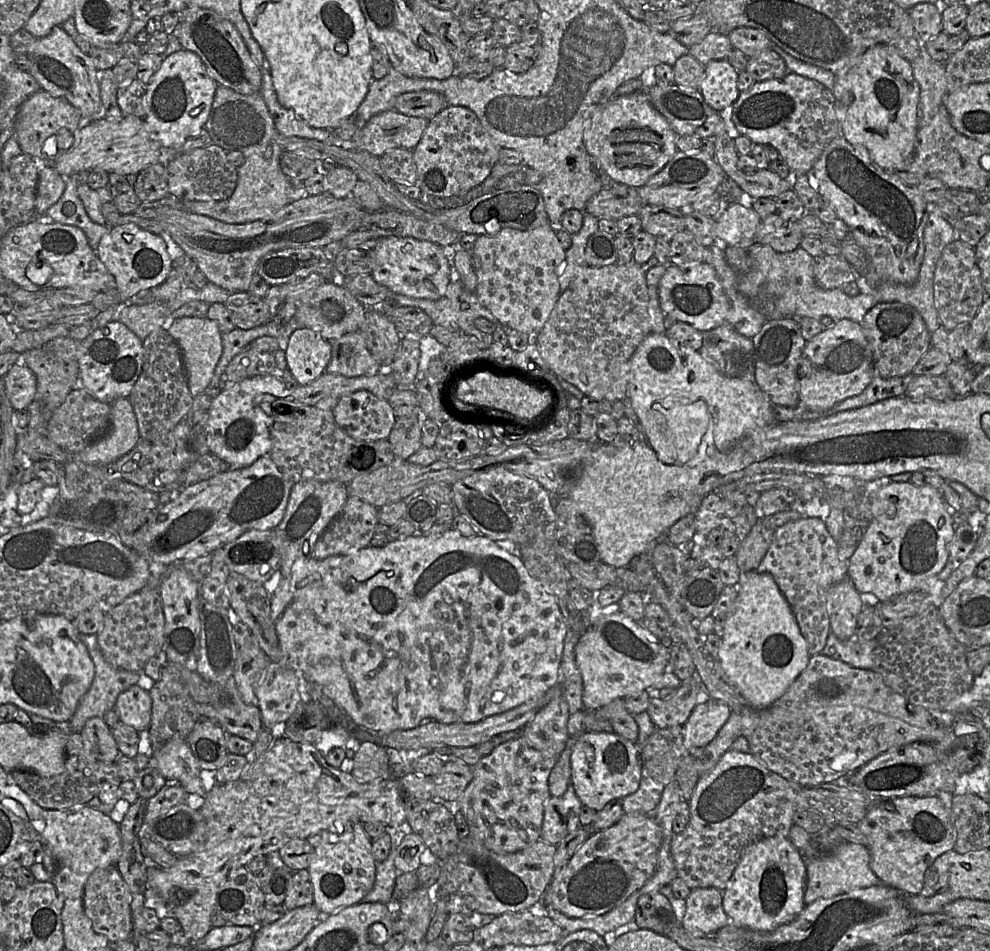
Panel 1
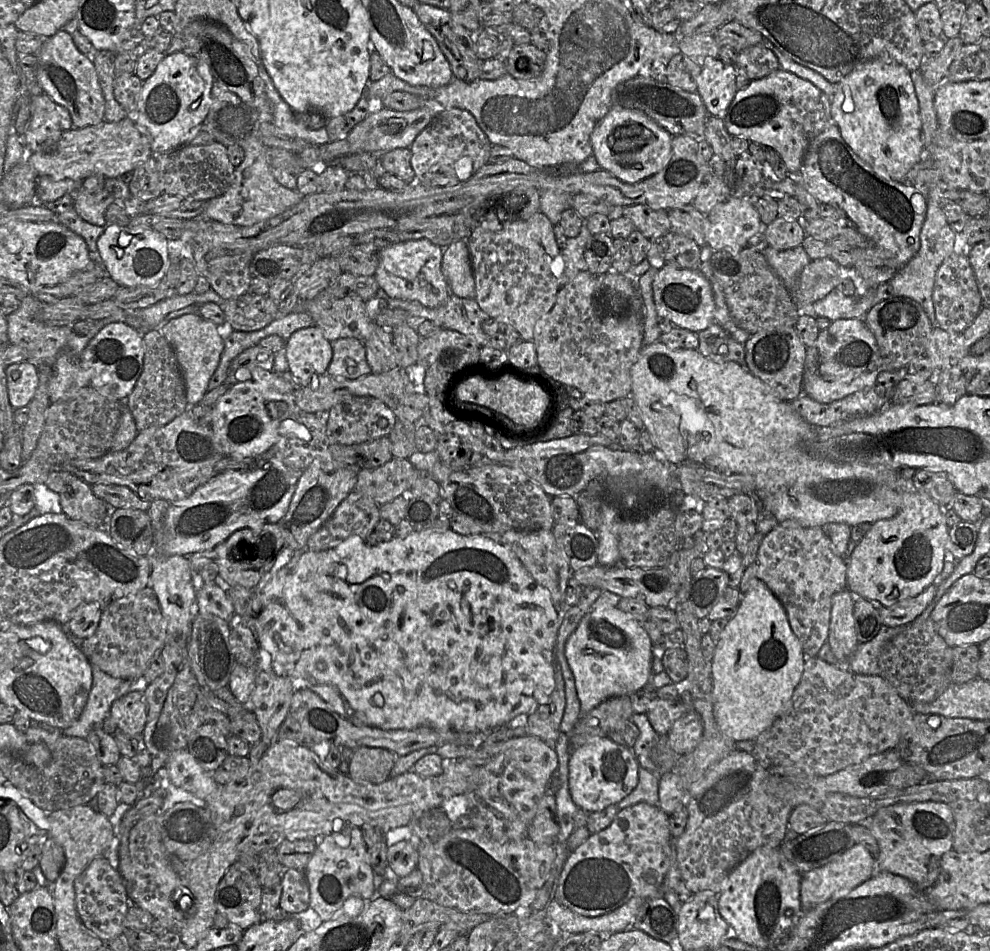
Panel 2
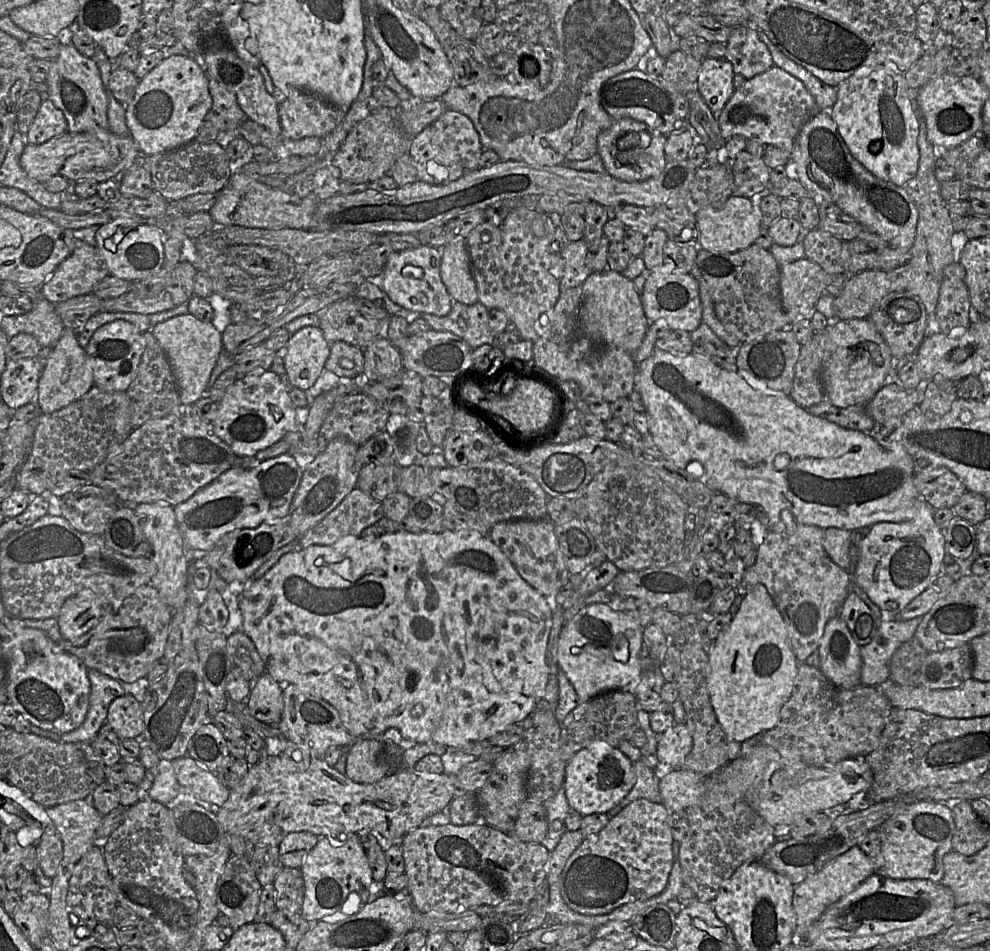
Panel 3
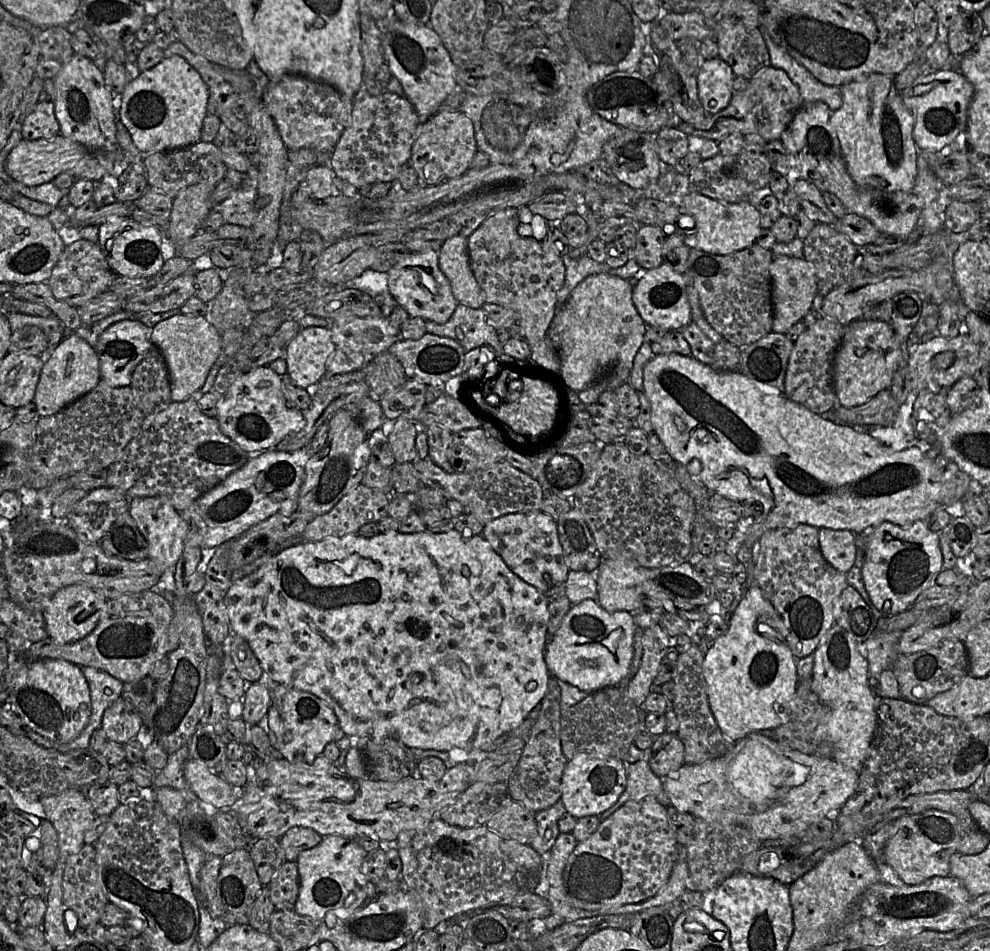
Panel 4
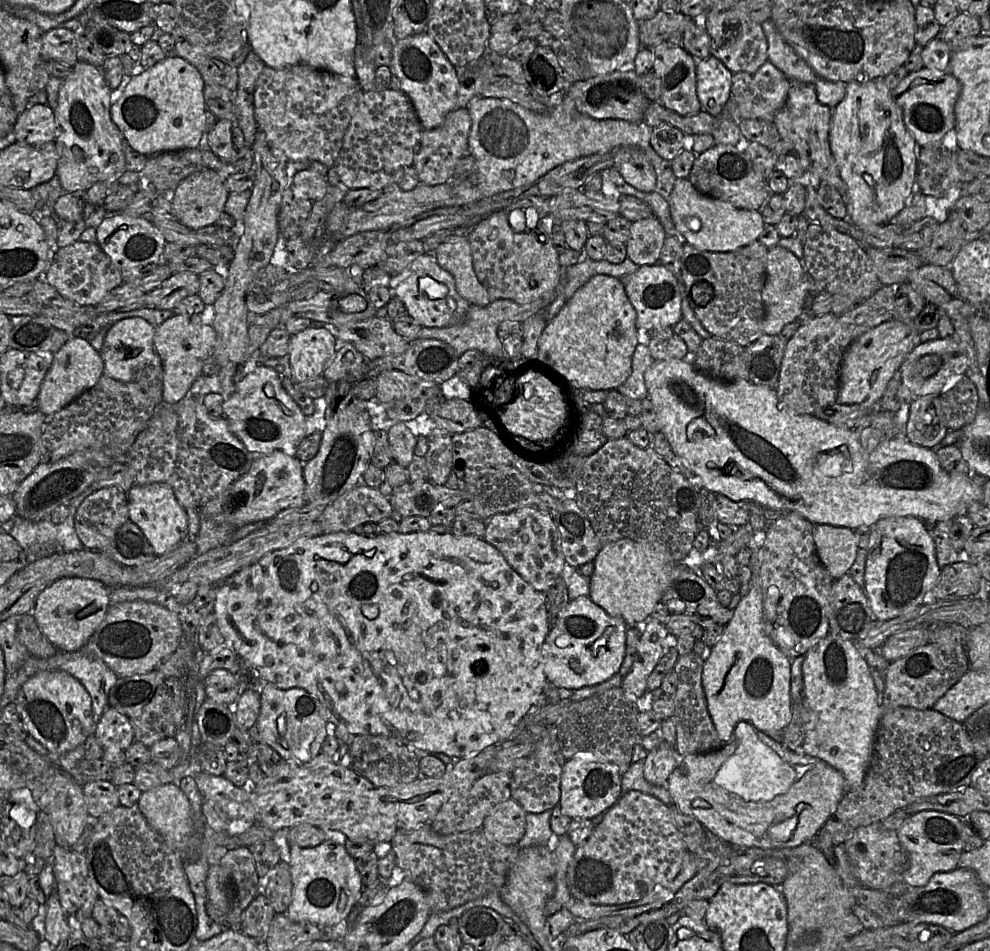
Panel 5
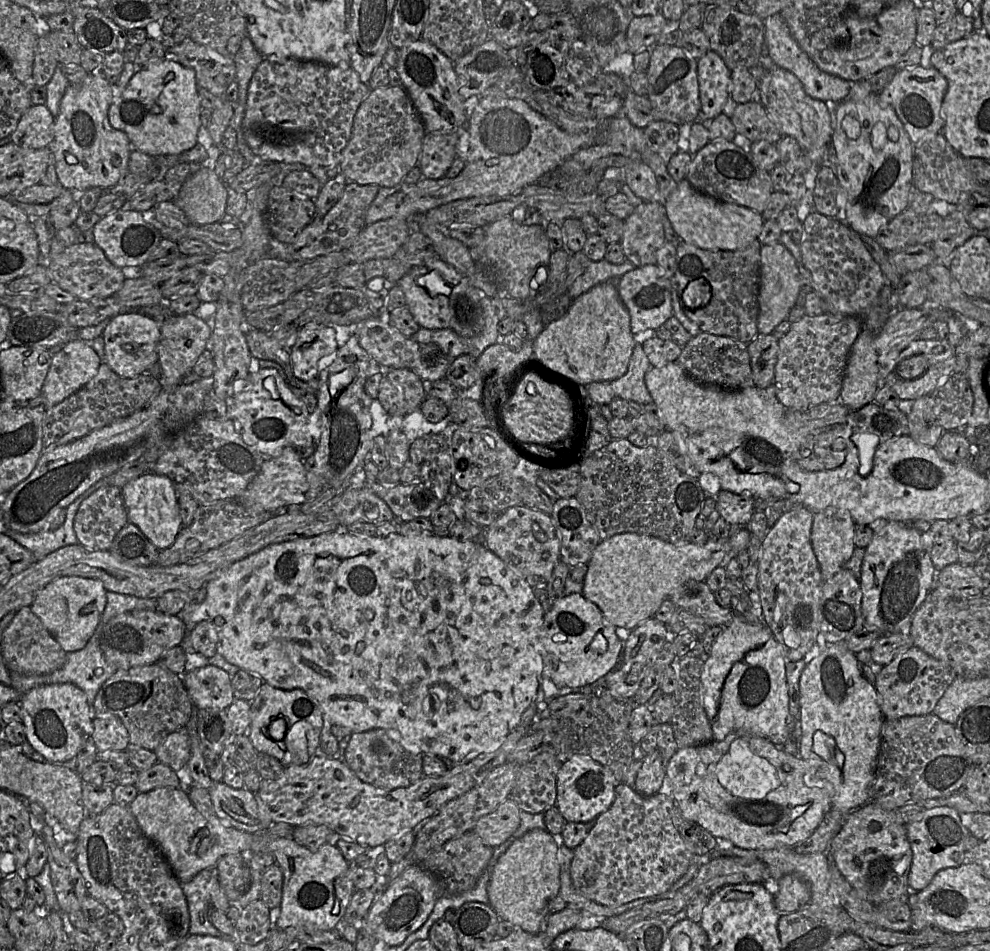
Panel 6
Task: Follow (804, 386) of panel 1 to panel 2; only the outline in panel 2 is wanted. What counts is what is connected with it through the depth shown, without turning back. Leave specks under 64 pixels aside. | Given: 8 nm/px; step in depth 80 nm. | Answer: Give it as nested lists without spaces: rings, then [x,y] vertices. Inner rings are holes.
[[[839,319],[819,332],[814,344],[806,348],[803,373],[803,394],[820,403],[832,403],[871,387],[882,371],[882,359],[873,333],[860,319]]]

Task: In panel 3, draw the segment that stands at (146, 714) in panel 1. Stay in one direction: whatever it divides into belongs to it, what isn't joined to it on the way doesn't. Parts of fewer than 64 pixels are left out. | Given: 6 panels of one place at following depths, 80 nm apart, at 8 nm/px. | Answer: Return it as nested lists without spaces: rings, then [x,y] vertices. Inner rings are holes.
[[[127,693],[114,699],[107,712],[106,723],[119,739],[141,739],[144,730],[140,696]]]

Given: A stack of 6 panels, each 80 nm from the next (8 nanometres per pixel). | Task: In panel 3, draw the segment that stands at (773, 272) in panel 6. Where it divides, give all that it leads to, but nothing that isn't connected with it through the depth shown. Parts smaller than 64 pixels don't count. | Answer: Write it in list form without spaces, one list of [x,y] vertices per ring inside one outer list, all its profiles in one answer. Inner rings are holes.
[[[807,258],[782,265],[780,274],[781,302],[789,327],[798,319],[810,319],[833,276]]]

